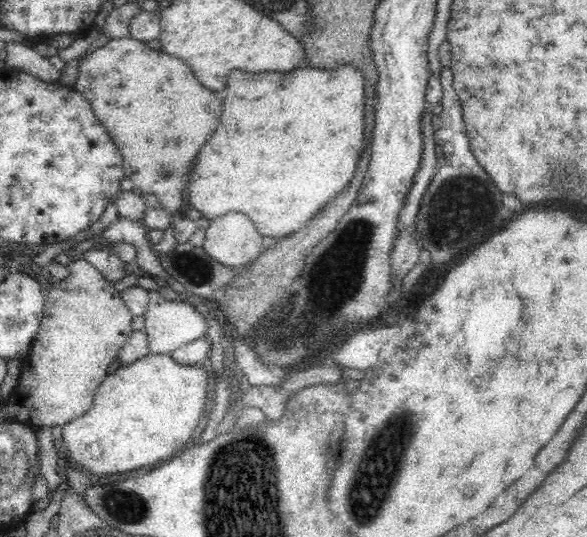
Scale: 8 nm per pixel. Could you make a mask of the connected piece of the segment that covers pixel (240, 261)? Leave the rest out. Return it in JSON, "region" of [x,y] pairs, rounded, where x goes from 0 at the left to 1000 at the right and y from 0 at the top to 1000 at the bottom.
{"region":[[[387,395],[358,410],[344,462],[363,484],[412,503],[451,466],[450,441],[411,395]]]}

